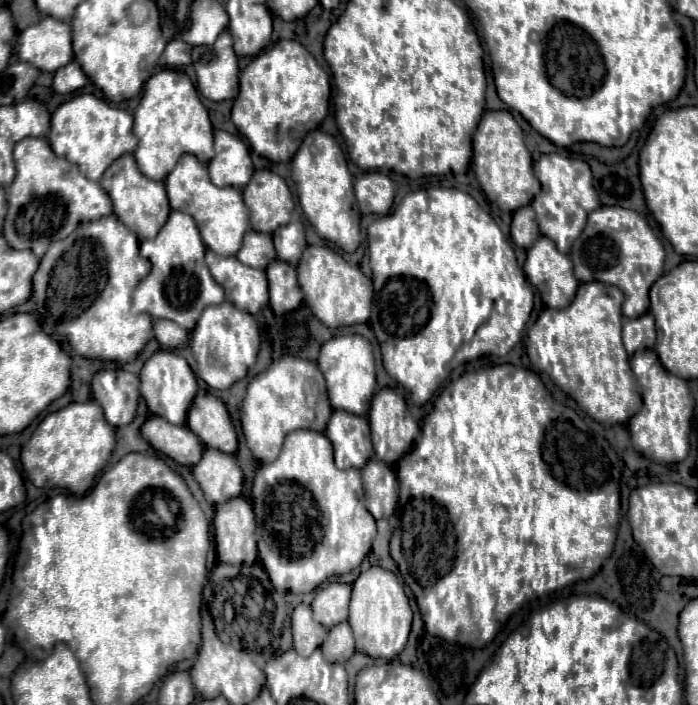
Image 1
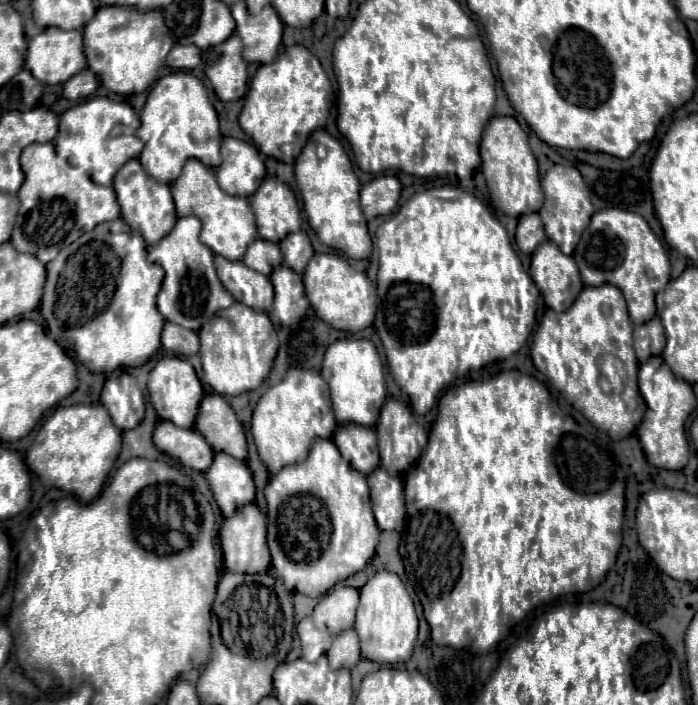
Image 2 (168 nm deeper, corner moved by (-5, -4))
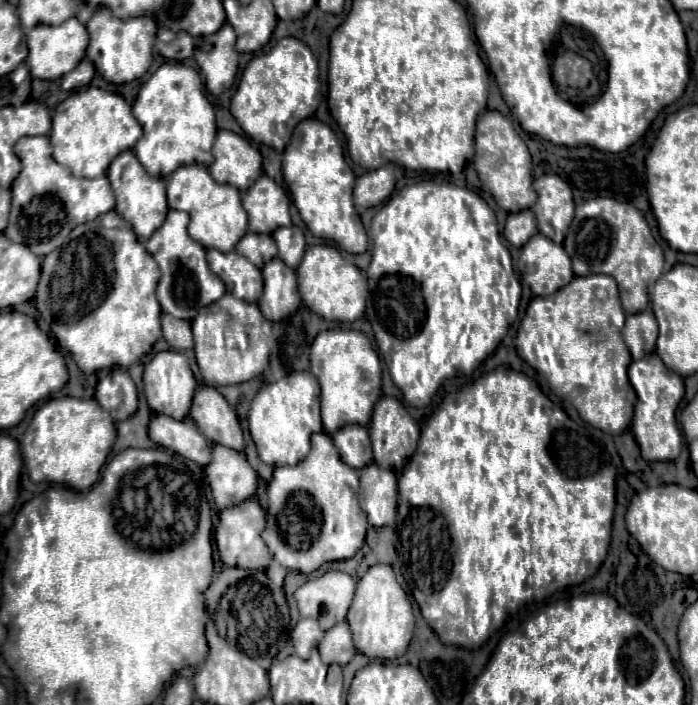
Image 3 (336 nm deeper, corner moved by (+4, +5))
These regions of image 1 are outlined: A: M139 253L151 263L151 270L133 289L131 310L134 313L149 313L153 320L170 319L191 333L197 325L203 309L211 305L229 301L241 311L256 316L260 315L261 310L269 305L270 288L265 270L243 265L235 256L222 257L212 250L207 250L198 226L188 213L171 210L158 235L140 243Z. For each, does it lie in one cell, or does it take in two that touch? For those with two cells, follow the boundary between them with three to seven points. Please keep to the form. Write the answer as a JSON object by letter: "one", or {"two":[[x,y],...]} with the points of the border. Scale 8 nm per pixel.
{"A":{"two":[[206,249],[204,260],[207,269],[223,288],[225,300]]}}

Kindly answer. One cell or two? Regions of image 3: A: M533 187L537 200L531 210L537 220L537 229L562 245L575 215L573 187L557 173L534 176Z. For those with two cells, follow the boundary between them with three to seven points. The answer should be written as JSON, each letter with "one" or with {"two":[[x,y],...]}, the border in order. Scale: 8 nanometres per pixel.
{"A":"one"}

